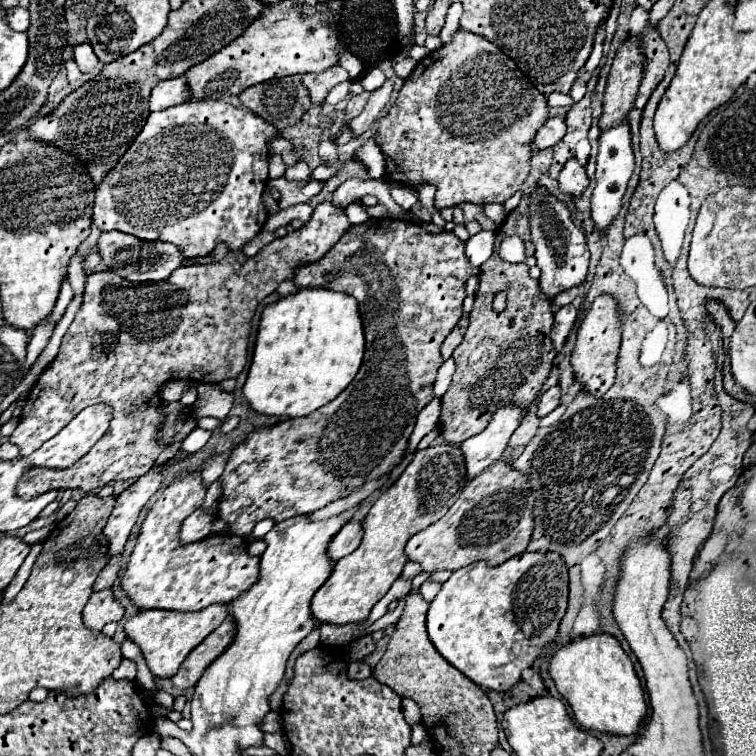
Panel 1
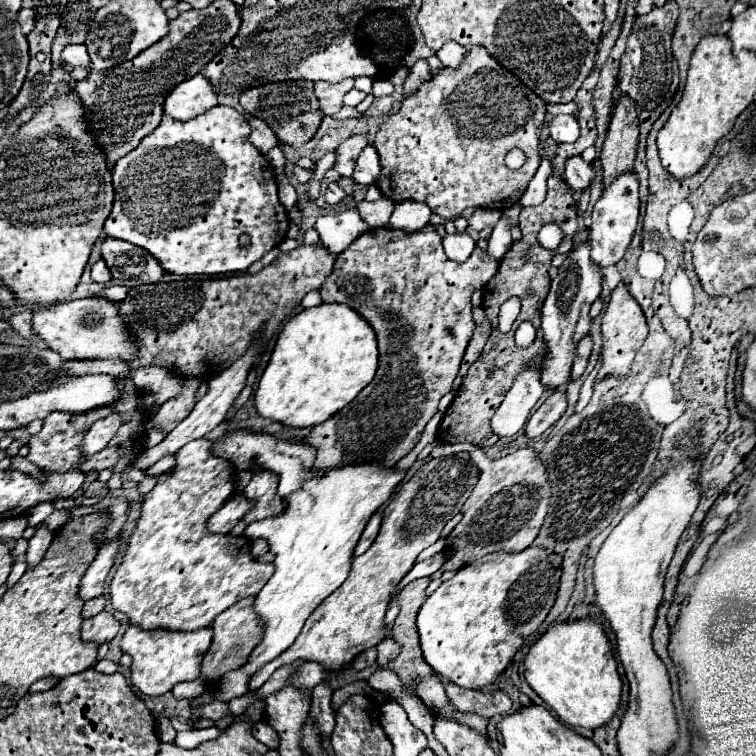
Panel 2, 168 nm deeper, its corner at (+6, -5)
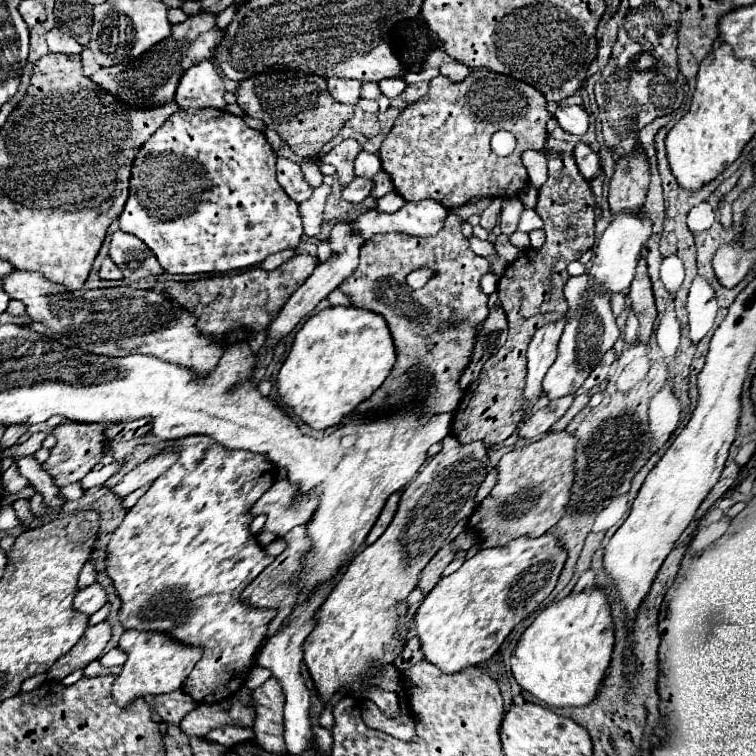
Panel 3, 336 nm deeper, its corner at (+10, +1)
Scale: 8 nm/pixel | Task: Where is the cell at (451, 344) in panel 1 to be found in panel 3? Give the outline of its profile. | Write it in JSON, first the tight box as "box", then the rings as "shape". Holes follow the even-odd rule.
{"box":[459,293,507,389],"shape":[[[495,293],[489,295],[487,307],[489,307],[489,315],[487,315],[481,331],[477,333],[475,347],[473,347],[473,353],[471,353],[471,361],[469,361],[467,369],[465,369],[465,373],[459,377],[459,387],[461,389],[467,389],[477,379],[481,365],[493,353],[497,353],[497,349],[507,339],[507,319],[505,319],[505,313],[501,309],[499,297]]]}

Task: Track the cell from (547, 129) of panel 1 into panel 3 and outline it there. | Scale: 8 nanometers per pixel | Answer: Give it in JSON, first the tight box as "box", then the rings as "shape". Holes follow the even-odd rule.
{"box":[553,105,589,135],"shape":[[[561,105],[561,107],[557,107],[553,117],[557,119],[559,127],[571,135],[583,135],[589,127],[587,111],[577,105]]]}

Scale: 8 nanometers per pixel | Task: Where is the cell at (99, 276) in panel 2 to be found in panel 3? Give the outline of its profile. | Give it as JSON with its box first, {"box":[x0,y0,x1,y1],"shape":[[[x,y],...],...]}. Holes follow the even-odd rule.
{"box":[99,257,121,279],"shape":[[[105,257],[101,269],[99,269],[99,277],[101,279],[121,279],[121,271],[117,269],[117,265],[111,263],[109,257]]]}

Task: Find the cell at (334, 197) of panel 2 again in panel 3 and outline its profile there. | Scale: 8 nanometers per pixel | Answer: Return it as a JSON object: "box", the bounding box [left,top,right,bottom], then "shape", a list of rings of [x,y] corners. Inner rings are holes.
{"box":[341,177,371,203],"shape":[[[355,177],[353,183],[349,183],[347,187],[341,187],[341,199],[351,201],[351,203],[359,203],[365,197],[369,197],[369,191],[371,191],[371,179]]]}

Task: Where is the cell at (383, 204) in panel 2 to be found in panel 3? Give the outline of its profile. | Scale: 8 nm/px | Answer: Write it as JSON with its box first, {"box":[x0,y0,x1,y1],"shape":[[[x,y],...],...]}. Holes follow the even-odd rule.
{"box":[375,191,405,213],"shape":[[[395,191],[383,195],[377,199],[375,203],[375,211],[381,211],[381,213],[395,213],[397,209],[401,209],[401,205],[405,205],[405,199],[399,197]]]}

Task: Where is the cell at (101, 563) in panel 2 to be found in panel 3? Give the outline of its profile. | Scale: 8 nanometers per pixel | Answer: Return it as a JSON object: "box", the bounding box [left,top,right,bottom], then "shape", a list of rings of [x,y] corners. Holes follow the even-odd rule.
{"box":[73,581,105,615],"shape":[[[95,581],[83,589],[77,589],[75,599],[73,599],[73,607],[85,615],[95,613],[103,603],[105,603],[105,589]]]}

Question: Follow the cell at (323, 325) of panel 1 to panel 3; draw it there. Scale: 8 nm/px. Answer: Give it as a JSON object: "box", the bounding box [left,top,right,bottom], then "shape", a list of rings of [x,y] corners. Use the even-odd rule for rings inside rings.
{"box":[275,307,395,429],"shape":[[[359,307],[323,309],[301,325],[301,329],[295,333],[293,345],[285,361],[279,367],[275,379],[279,403],[313,429],[327,429],[339,425],[343,417],[357,407],[357,403],[369,397],[369,393],[373,393],[381,385],[381,381],[385,381],[389,369],[393,367],[393,361],[395,361],[393,339],[389,337],[389,329],[379,315]]]}

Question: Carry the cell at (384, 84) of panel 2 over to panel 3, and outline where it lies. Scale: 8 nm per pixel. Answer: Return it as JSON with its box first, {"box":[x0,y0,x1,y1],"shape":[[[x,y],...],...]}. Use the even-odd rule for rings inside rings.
{"box":[379,77,405,99],"shape":[[[391,77],[391,79],[385,79],[385,81],[379,81],[379,89],[383,91],[385,97],[389,99],[395,99],[403,89],[405,89],[405,81],[401,77]]]}

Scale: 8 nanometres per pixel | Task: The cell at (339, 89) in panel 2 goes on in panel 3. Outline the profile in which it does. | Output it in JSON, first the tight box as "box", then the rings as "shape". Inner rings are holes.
{"box":[327,77,361,105],"shape":[[[327,77],[327,91],[329,95],[343,105],[355,105],[359,99],[359,87],[361,83],[355,79],[337,79],[337,77]]]}

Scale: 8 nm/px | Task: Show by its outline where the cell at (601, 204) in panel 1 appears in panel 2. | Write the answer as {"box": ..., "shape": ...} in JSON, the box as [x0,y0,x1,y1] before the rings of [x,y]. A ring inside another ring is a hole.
{"box":[589,173,641,269],"shape":[[[633,173],[619,175],[609,187],[603,189],[601,199],[597,201],[593,209],[593,225],[591,225],[591,235],[589,235],[589,245],[591,245],[591,259],[597,263],[597,267],[605,269],[611,265],[617,265],[625,253],[627,247],[631,245],[631,239],[637,231],[639,225],[639,211],[641,201],[639,201],[639,179]]]}

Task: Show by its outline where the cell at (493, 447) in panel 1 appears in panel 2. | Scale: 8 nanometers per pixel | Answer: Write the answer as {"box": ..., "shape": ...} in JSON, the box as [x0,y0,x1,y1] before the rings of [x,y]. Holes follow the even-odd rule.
{"box":[491,365,545,435],"shape":[[[531,365],[529,369],[521,371],[521,375],[515,379],[513,387],[505,395],[501,407],[491,419],[491,429],[497,435],[515,435],[519,433],[525,423],[529,421],[531,409],[543,395],[545,387],[541,383],[541,371],[539,367]]]}

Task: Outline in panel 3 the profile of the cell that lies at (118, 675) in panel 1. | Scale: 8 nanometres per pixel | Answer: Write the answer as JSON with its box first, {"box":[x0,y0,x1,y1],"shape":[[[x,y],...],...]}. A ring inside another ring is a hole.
{"box":[85,659,121,677],"shape":[[[97,659],[91,661],[91,663],[85,667],[85,675],[89,675],[89,677],[95,677],[95,675],[107,675],[107,673],[117,675],[117,673],[121,673],[121,667],[103,667]]]}

